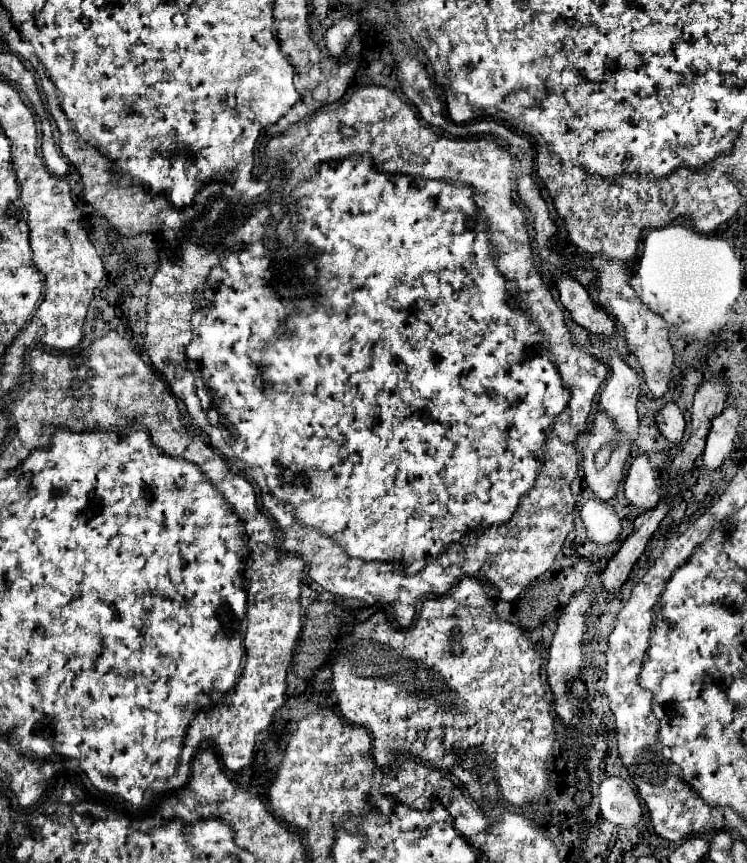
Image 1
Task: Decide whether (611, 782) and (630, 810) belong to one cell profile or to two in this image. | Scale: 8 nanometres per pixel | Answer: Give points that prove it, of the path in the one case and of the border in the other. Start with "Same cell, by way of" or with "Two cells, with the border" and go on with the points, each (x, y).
Same cell, by way of (615, 798)

